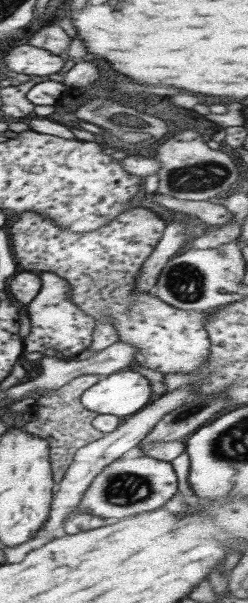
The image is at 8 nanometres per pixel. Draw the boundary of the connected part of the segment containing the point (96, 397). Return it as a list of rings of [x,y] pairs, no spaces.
[[[122,369],[103,376],[80,396],[80,404],[97,414],[128,417],[153,400],[148,380],[135,371]]]

